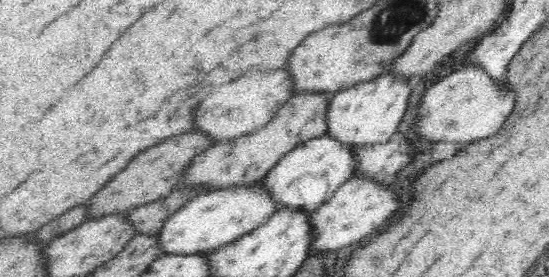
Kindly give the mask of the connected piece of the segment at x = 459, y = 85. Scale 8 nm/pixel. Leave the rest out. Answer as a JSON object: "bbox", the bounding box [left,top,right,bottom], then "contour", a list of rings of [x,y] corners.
{"bbox":[410,65,513,144],"contour":[[[466,65],[422,93],[410,133],[422,143],[471,144],[496,133],[512,109],[513,93],[505,93],[501,81],[492,81],[477,65]]]}

